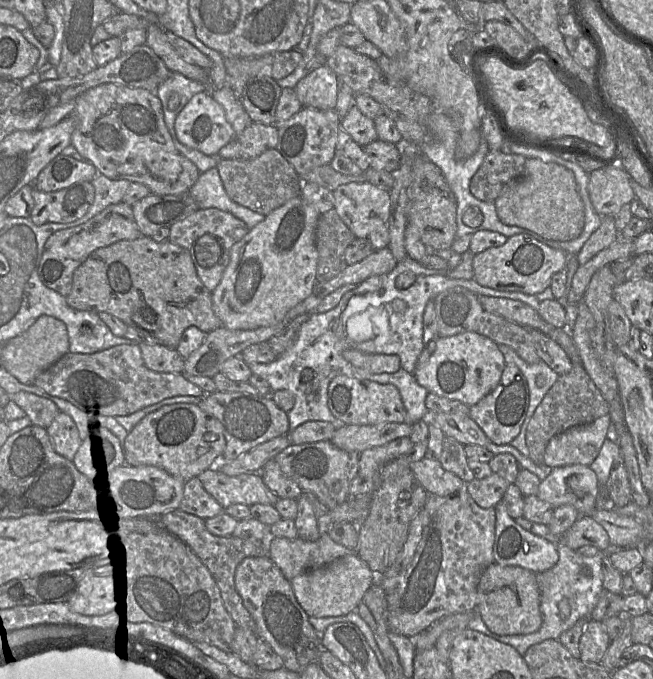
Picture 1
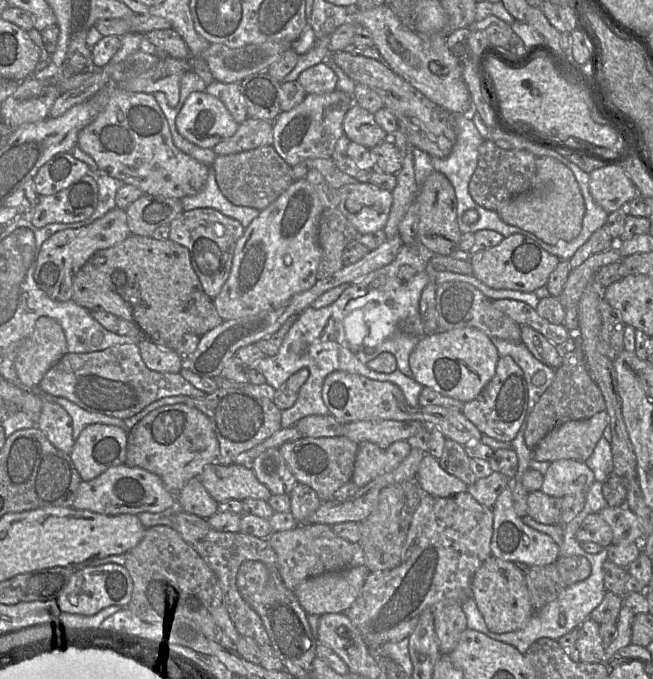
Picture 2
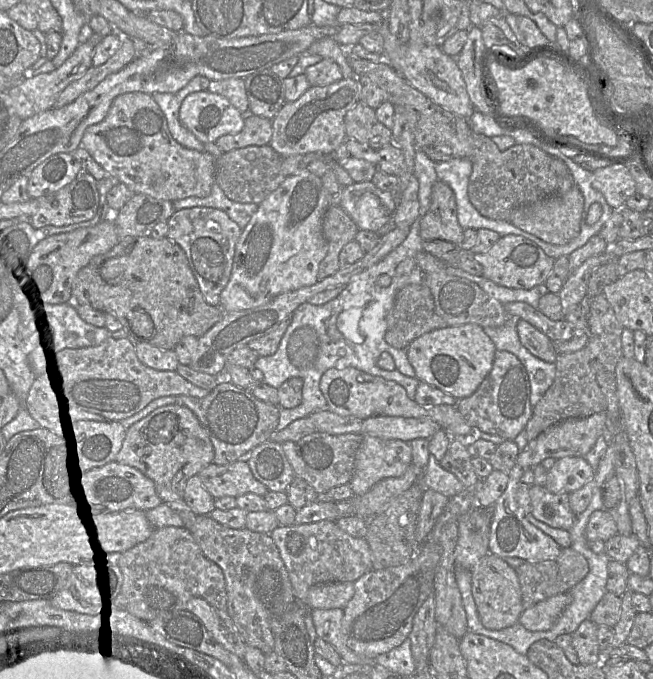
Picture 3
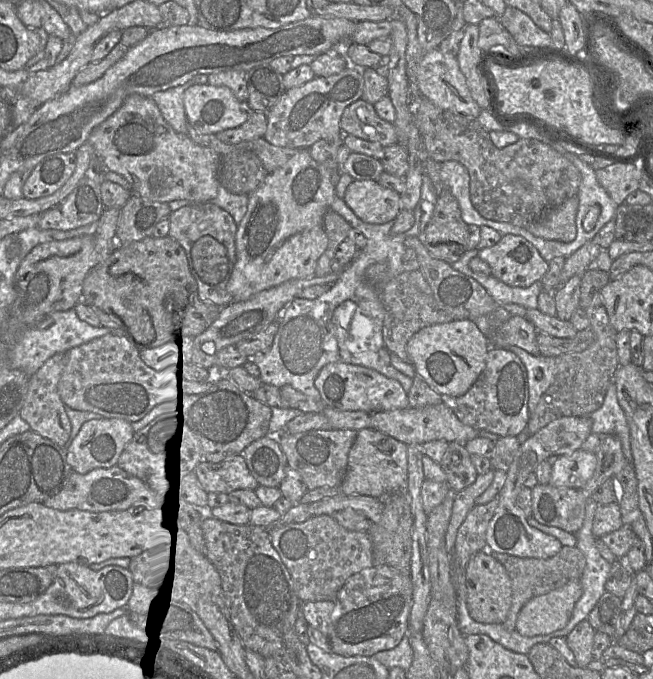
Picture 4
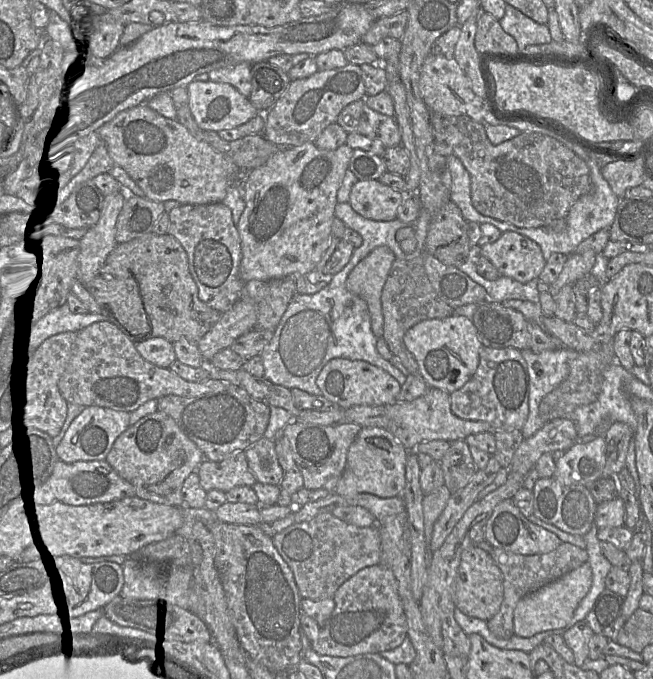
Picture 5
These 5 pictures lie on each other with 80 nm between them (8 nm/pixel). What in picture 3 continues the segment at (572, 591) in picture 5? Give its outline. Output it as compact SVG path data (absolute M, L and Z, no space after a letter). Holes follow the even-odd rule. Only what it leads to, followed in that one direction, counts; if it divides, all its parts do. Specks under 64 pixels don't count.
M569 593L553 596L525 609L518 623L532 632L548 631L556 624L569 603Z

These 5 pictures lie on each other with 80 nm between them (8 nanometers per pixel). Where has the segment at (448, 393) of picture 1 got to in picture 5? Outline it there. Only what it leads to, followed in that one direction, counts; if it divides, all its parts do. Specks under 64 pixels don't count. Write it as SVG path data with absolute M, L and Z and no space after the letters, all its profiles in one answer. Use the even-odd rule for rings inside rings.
M456 314L415 324L405 333L404 344L415 358L419 374L427 385L449 394L462 388L474 375L483 346L472 320Z

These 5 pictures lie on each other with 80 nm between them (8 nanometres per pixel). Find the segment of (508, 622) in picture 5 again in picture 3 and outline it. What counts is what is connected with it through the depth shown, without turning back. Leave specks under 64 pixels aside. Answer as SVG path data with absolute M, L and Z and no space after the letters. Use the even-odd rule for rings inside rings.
M569 547L563 548L559 556L554 560L541 562L525 561L515 570L521 587L524 609L527 609L553 596L568 593L571 588L587 576L589 564L582 554Z

